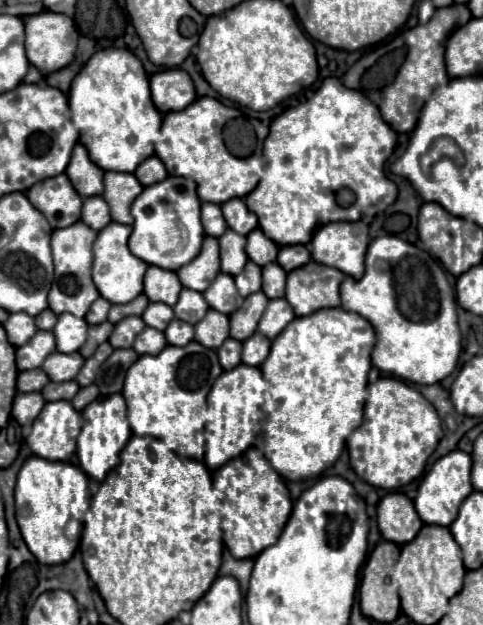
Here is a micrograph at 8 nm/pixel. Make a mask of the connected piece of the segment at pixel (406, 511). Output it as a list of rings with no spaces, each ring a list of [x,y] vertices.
[[[387,493],[379,501],[377,521],[383,539],[397,545],[409,543],[423,527],[423,521],[415,513],[413,501],[405,493]]]

